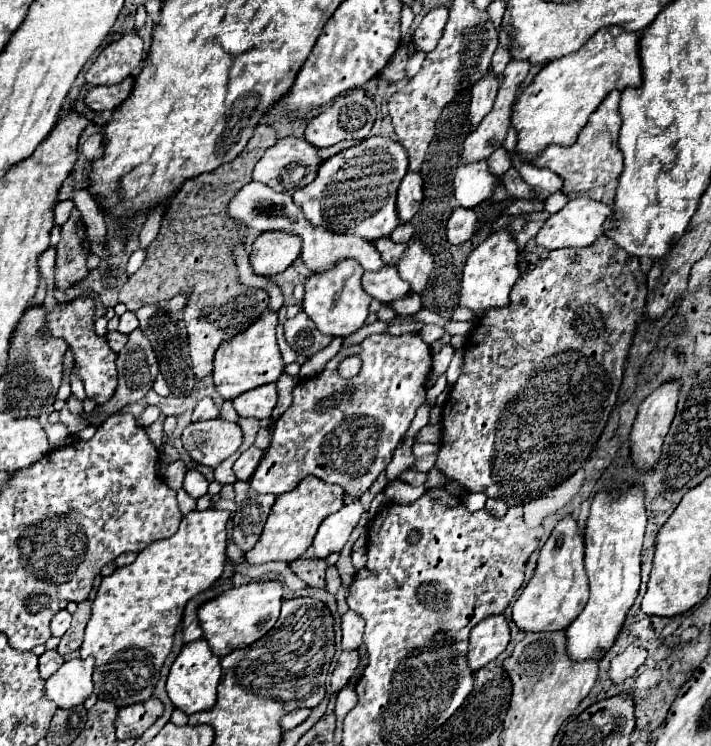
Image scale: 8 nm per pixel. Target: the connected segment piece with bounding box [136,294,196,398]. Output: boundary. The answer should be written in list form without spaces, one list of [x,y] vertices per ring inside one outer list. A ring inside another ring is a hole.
[[[178,294],[170,300],[160,300],[156,304],[142,306],[140,310],[136,310],[136,316],[140,320],[140,328],[148,336],[148,340],[158,356],[160,372],[164,374],[164,378],[168,382],[170,394],[176,398],[186,398],[194,390],[194,382],[196,382],[192,366],[190,366],[190,356],[186,350],[186,326],[182,320],[182,312],[184,312],[188,300],[190,300],[190,294]]]

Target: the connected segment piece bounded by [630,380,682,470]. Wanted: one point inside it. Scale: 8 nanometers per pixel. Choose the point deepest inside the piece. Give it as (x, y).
(656, 412)

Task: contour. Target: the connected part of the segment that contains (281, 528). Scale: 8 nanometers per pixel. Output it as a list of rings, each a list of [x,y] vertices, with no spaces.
[[[306,476],[292,492],[286,492],[276,498],[268,514],[268,522],[264,524],[262,536],[258,544],[250,552],[246,552],[246,560],[250,564],[264,564],[270,560],[292,562],[300,558],[312,544],[314,534],[322,524],[322,520],[332,512],[338,512],[342,506],[344,506],[344,490],[340,486],[326,484],[316,476]]]

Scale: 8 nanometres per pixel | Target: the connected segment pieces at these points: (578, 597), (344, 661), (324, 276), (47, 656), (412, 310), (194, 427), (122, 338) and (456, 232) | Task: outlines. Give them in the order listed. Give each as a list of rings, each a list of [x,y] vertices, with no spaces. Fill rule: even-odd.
[[[566,514],[540,550],[536,570],[512,604],[512,618],[524,632],[562,630],[582,612],[588,598],[588,578],[584,572],[584,538],[578,522]]]
[[[344,650],[344,652],[340,654],[338,664],[336,664],[334,672],[332,672],[332,680],[330,680],[334,692],[342,690],[342,688],[348,684],[350,676],[354,674],[354,670],[356,670],[356,666],[358,666],[358,660],[360,660],[358,650]]]
[[[342,260],[334,268],[322,272],[322,274],[314,272],[306,280],[306,284],[304,284],[306,294],[304,294],[302,308],[322,334],[348,338],[350,334],[354,334],[356,330],[360,330],[364,326],[364,322],[370,314],[372,296],[366,294],[362,288],[362,282],[360,282],[362,274],[364,274],[364,270],[356,262]]]
[[[46,650],[46,652],[40,656],[40,676],[42,676],[44,680],[48,680],[62,664],[64,664],[64,658],[62,658],[56,650]]]
[[[408,292],[406,296],[394,300],[394,302],[392,302],[392,308],[394,308],[398,314],[410,316],[410,314],[416,314],[418,310],[422,310],[422,298],[420,298],[420,294]]]
[[[224,418],[194,422],[182,432],[182,442],[194,462],[216,468],[240,448],[242,428]]]
[[[108,332],[108,344],[110,344],[110,348],[114,350],[114,352],[120,352],[122,348],[124,348],[124,344],[128,342],[128,336],[126,334],[122,334],[122,332]]]
[[[456,208],[448,218],[446,238],[450,244],[464,244],[476,232],[478,216],[470,208]]]

